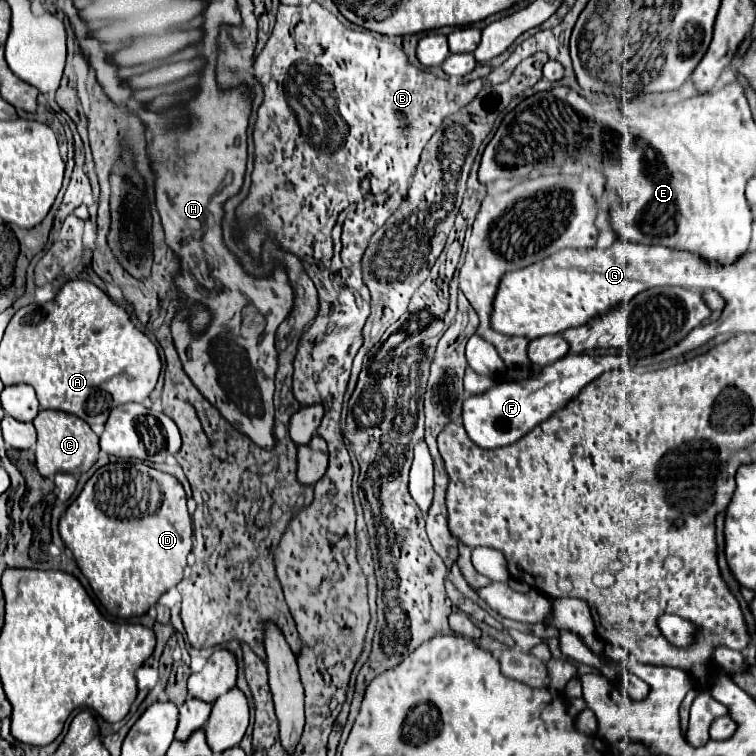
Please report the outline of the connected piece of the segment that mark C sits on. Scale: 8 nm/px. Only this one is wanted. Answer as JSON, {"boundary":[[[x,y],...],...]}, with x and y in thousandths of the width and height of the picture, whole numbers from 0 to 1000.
{"boundary":[[[52,544],[52,549],[44,554],[44,562],[49,567],[46,615],[57,631],[70,634],[73,626],[97,626],[99,631],[104,631],[107,626],[118,623],[118,618],[128,610],[131,578],[102,549],[91,549],[83,544]]]}

